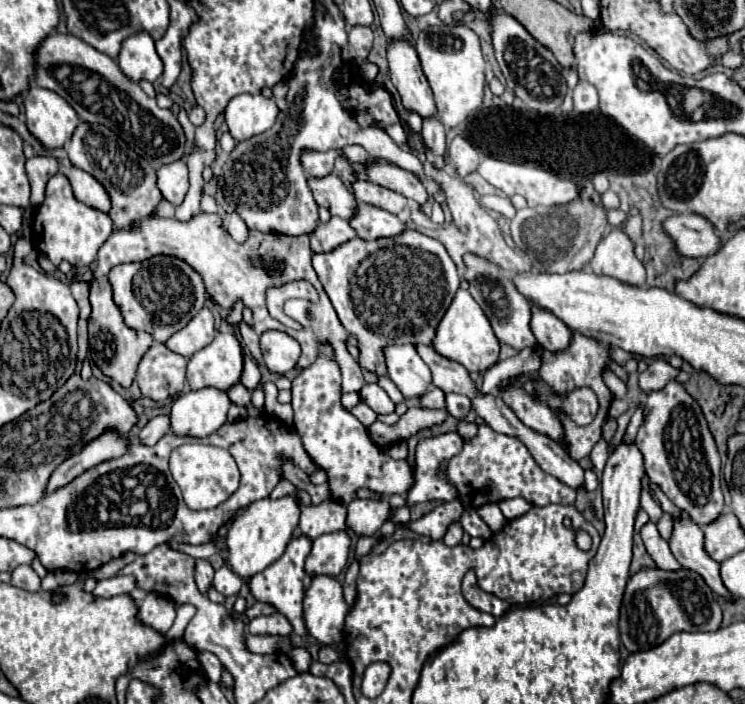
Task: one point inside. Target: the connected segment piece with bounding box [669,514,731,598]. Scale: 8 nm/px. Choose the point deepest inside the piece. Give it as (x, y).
(686, 542)

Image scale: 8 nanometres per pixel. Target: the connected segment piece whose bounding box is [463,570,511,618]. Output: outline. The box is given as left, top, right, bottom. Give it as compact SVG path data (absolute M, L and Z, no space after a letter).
M469 570L469 572L465 574L465 578L463 578L463 596L465 596L465 600L467 600L473 608L477 608L477 610L481 610L481 612L487 612L487 614L491 614L491 616L495 616L495 618L501 618L501 614L505 614L505 610L511 608L507 602L499 600L497 596L483 592L483 590L477 586L477 576L475 576L473 570Z

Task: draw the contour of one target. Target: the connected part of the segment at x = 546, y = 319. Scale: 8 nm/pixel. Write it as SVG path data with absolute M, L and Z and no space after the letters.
M531 306L531 312L533 312L531 328L539 346L543 346L549 352L567 350L569 342L573 340L573 332L559 318L555 318L551 312L543 308Z

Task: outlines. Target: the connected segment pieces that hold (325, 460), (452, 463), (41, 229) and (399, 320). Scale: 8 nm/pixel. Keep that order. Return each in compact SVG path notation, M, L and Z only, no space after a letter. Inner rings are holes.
M323 344L319 350L317 360L299 372L299 376L293 380L293 412L297 418L297 424L293 422L295 430L299 428L299 436L303 442L305 452L313 458L315 466L327 472L327 484L331 490L331 498L341 502L341 504L349 504L357 498L357 490L359 488L369 488L375 490L383 496L393 496L393 494L407 494L411 482L413 482L413 474L411 468L405 460L393 460L391 456L387 456L379 446L375 446L367 434L367 428L349 412L341 406L341 370L337 366L333 348L329 344Z
M481 424L475 438L463 440L463 450L447 462L445 476L447 482L457 488L459 498L467 508L483 506L485 500L489 500L485 496L487 492L495 492L495 502L521 496L533 506L547 506L549 502L563 506L575 504L573 488L561 484L551 474L545 474L519 438L499 434L489 424Z
M57 172L53 178L49 178L49 182L45 186L45 200L37 208L35 228L37 228L37 232L35 232L37 248L53 264L67 260L75 268L85 268L97 258L97 250L111 236L113 222L105 212L79 202L73 194L73 188L69 186L69 178L65 178L65 174L61 174L61 172Z
M405 230L395 238L367 242L353 238L329 254L313 254L313 268L333 302L341 324L359 340L361 368L385 376L383 346L391 344L431 344L435 328L459 290L457 268L445 246L417 230ZM357 272L357 312L353 282Z

